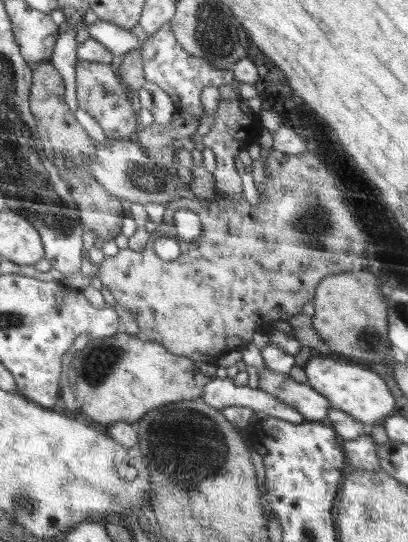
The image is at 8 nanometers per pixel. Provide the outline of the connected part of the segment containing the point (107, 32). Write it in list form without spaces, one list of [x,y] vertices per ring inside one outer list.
[[[100,19],[88,26],[89,37],[104,44],[104,47],[107,47],[107,50],[116,56],[122,56],[130,50],[142,50],[142,44],[149,37],[140,30],[134,32]]]

